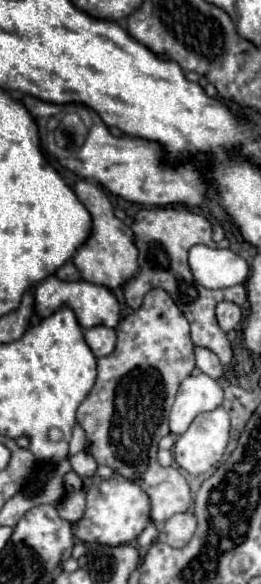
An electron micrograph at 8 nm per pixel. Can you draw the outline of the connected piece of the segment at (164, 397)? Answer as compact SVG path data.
M155 287L145 295L143 305L125 317L117 327L117 347L111 355L101 357L97 361L97 381L87 395L87 399L79 405L77 421L87 433L87 449L95 457L99 465L113 467L121 477L139 483L151 499L151 519L167 521L171 515L189 511L193 497L185 477L175 467L161 467L157 463L157 443L163 435L169 435L169 411L175 401L175 393L179 383L191 375L195 367L193 357L193 341L189 337L189 321L183 317L171 295Z

